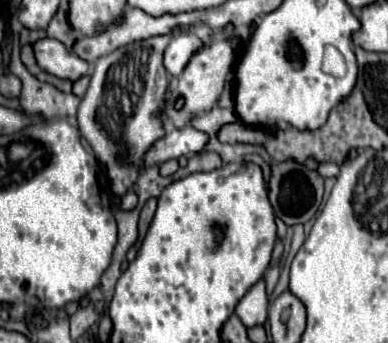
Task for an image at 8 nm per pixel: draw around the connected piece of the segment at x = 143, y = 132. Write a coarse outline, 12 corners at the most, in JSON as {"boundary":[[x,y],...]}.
{"boundary":[[169,35],[97,59],[77,111],[115,195],[165,135]]}

